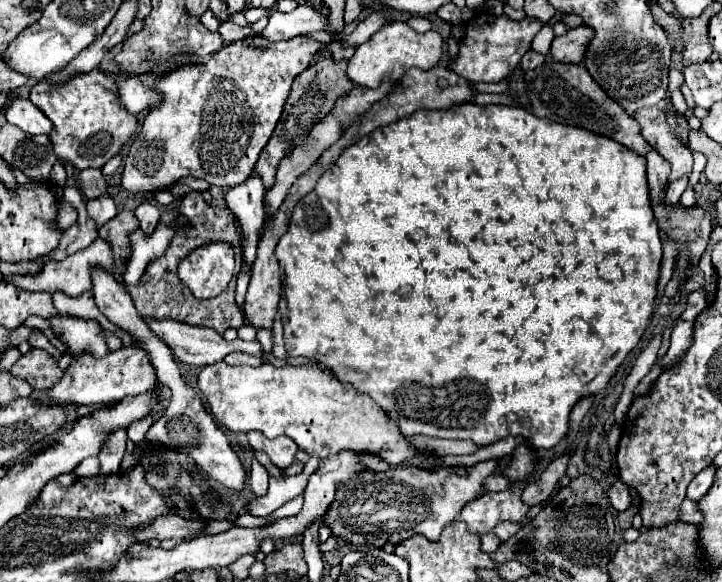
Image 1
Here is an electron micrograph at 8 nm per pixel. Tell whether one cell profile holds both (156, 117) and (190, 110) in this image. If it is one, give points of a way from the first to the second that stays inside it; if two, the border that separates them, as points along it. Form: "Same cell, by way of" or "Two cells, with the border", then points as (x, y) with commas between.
Same cell, by way of (176, 118)

